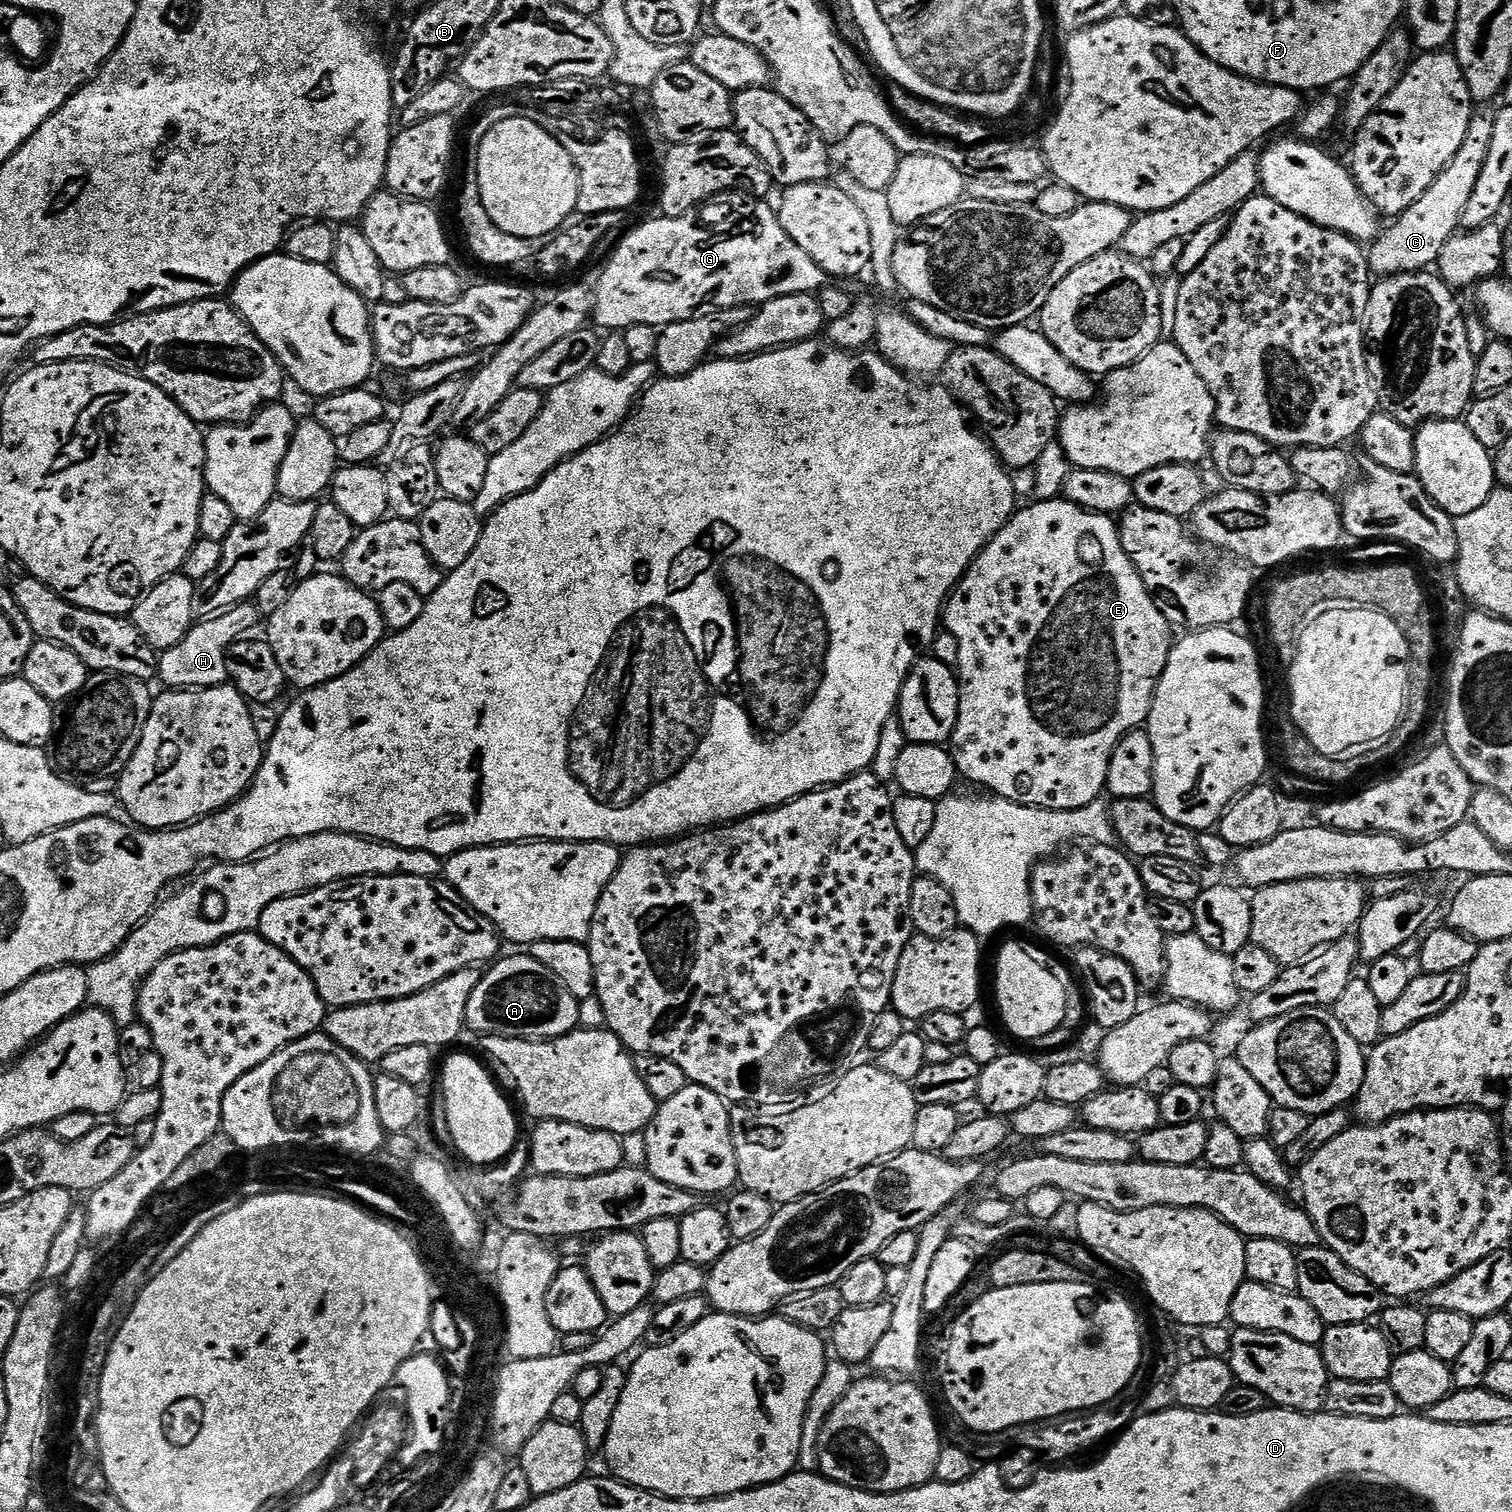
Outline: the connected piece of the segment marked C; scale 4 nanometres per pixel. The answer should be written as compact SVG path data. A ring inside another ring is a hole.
M1488 110L1477 111L1473 115L1470 126L1466 129L1466 139L1462 142L1462 150L1458 150L1458 154L1454 154L1454 158L1444 168L1444 172L1438 174L1434 186L1430 186L1430 190L1426 190L1426 194L1422 194L1422 198L1418 202L1414 202L1414 206L1410 206L1410 210L1395 217L1389 223L1392 225L1389 228L1387 225L1380 235L1371 241L1366 255L1368 267L1373 277L1383 278L1401 276L1407 272L1423 272L1431 269L1437 263L1443 247L1450 242L1452 236L1457 234L1461 227L1462 214L1470 203L1470 196L1474 194L1474 186L1478 186L1478 178L1482 175L1482 166L1486 166L1486 154L1490 154L1490 142L1494 139L1495 122L1496 117L1491 111L1489 113Z

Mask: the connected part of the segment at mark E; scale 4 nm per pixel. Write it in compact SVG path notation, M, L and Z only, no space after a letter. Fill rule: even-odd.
M1057 498L1032 502L1029 508L1021 507L994 534L994 538L974 558L966 574L953 588L942 613L942 624L958 638L958 679L960 681L960 705L958 722L952 732L950 751L956 771L972 784L989 788L993 797L1025 804L1031 808L1049 808L1069 812L1097 803L1100 792L1105 791L1110 770L1110 758L1118 742L1128 732L1137 731L1147 721L1152 708L1152 696L1156 683L1164 672L1169 654L1172 653L1173 625L1160 613L1160 607L1146 590L1138 570L1130 562L1126 550L1122 550L1120 529L1111 516L1088 512L1069 500Z

